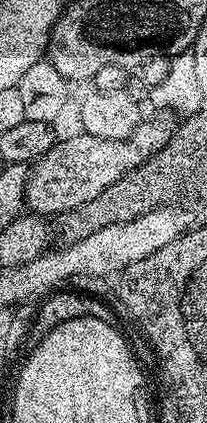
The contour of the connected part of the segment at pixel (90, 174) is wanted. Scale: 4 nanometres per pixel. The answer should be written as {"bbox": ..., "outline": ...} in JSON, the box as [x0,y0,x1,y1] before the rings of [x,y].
{"bbox":[24,111,177,215],"outline":[[[160,111],[157,117],[141,120],[140,126],[128,141],[122,139],[98,139],[83,131],[76,131],[73,137],[57,140],[46,155],[42,155],[31,168],[24,188],[25,206],[36,215],[59,215],[90,203],[90,199],[98,199],[110,183],[122,179],[134,167],[146,163],[155,153],[162,151],[176,130],[177,118],[171,112]]]}

